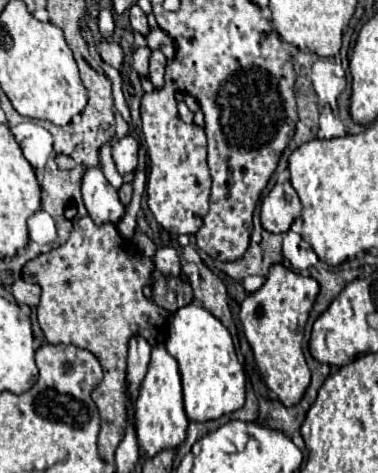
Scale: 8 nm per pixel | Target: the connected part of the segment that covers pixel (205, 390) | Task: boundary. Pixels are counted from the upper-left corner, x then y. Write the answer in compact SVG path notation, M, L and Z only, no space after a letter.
M188 304L176 310L166 338L168 354L178 362L184 408L190 420L208 422L242 408L246 399L246 375L239 362L230 332L208 310Z

